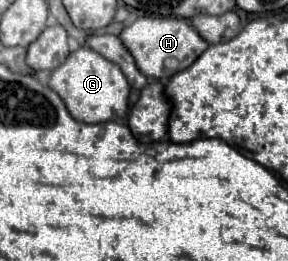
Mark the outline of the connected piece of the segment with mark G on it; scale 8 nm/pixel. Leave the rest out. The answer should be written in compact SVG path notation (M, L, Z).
M79 47L63 65L59 65L49 79L49 87L63 99L73 119L81 123L105 123L123 119L129 105L129 83L117 63L105 59L91 47Z

